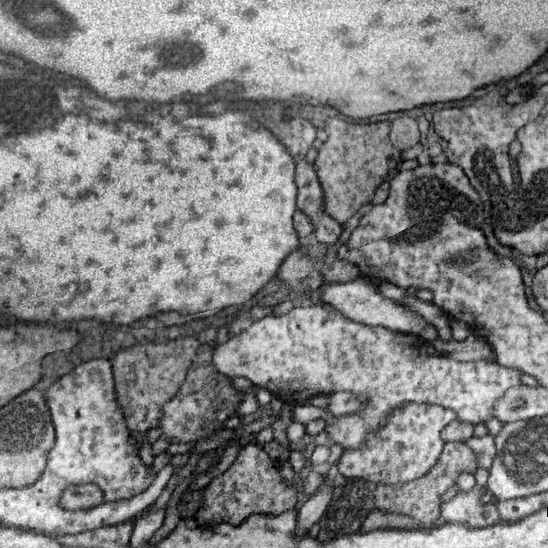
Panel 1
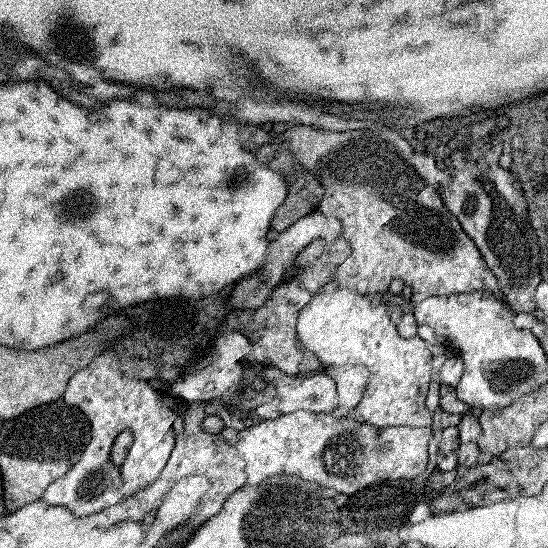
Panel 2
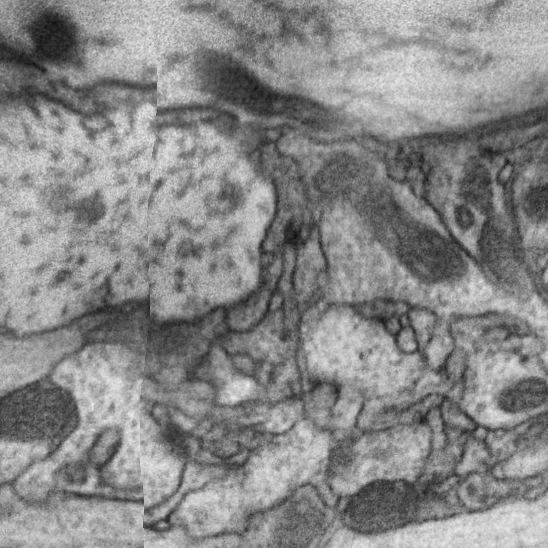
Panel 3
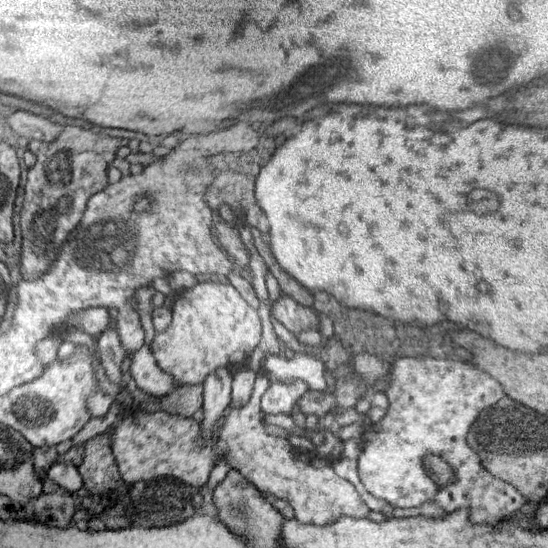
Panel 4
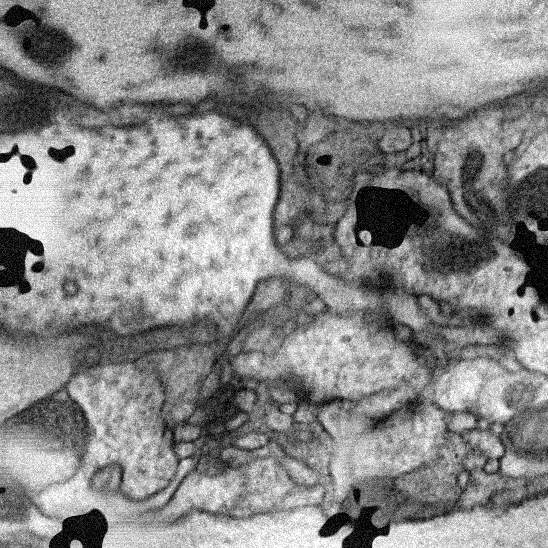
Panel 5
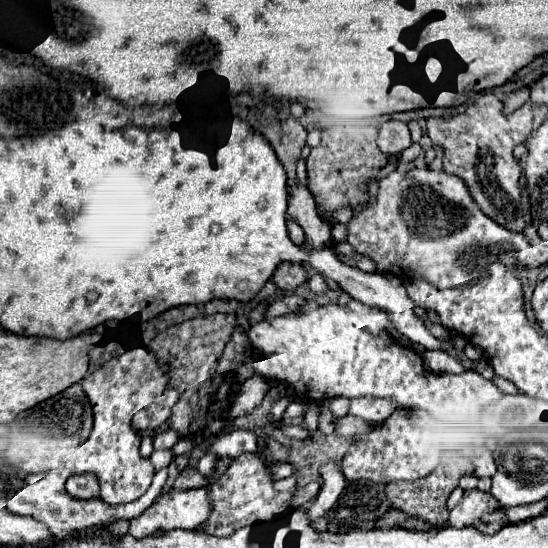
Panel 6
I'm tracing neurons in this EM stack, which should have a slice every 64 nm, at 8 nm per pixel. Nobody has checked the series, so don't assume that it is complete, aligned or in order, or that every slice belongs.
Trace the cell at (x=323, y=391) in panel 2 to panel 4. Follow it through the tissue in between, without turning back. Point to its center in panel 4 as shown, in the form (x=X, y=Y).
(x=279, y=398)

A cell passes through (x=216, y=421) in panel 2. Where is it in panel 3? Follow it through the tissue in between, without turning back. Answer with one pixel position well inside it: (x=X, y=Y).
(x=223, y=449)

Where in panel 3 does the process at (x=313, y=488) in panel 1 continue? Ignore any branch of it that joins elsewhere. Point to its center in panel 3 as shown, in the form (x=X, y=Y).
(x=281, y=541)

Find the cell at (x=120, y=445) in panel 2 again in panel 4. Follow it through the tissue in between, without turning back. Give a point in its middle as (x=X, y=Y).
(x=442, y=472)

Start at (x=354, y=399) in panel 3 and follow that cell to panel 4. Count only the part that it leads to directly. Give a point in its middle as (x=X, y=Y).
(x=218, y=389)

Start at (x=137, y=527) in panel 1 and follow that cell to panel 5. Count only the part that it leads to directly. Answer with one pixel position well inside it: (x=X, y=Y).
(x=213, y=491)

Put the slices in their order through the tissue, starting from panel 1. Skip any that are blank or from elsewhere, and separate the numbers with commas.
1, 6, 5, 4, 3, 2

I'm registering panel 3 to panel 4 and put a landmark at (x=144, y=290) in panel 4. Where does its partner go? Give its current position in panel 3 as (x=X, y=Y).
(x=417, y=310)

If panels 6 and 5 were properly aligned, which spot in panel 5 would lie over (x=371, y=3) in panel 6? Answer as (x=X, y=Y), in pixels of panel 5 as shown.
(x=380, y=10)

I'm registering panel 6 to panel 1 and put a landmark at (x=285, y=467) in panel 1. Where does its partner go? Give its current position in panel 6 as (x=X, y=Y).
(x=284, y=472)

